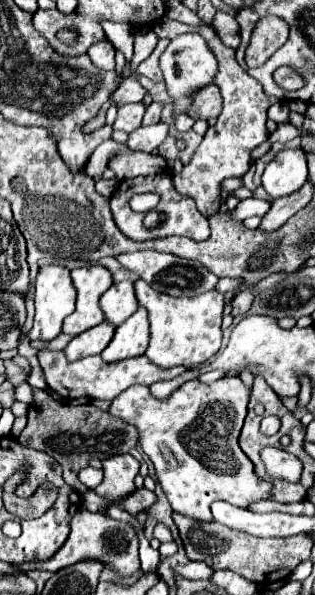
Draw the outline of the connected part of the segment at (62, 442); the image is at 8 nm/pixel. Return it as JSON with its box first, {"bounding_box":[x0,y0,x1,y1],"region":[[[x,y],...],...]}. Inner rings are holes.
{"bounding_box":[18,389,138,493],"region":[[[32,389],[32,403],[28,405],[28,425],[20,433],[18,441],[26,447],[46,451],[52,455],[64,469],[64,479],[70,487],[74,487],[78,493],[86,491],[88,487],[80,483],[78,471],[88,465],[90,459],[106,459],[118,453],[128,453],[136,441],[138,431],[130,423],[124,423],[122,419],[100,411],[92,403],[86,405],[70,405],[54,401],[46,391]]]}

